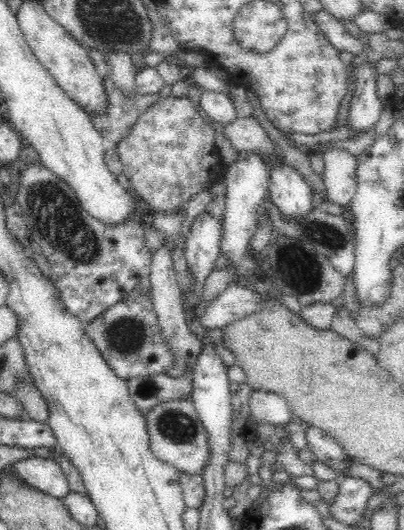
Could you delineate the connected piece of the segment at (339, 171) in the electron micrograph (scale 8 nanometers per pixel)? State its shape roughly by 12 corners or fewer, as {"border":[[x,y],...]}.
{"border":[[323,152],[324,195],[348,207],[357,191],[356,158]]}

